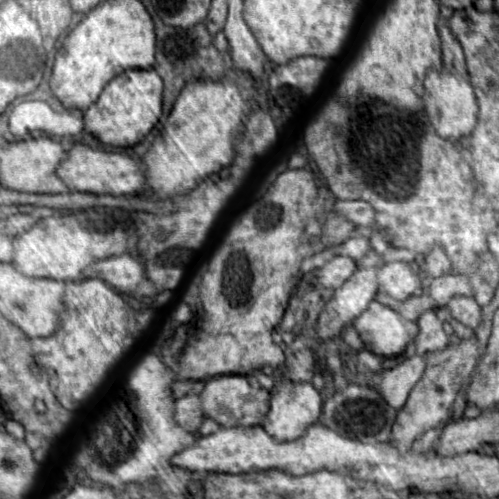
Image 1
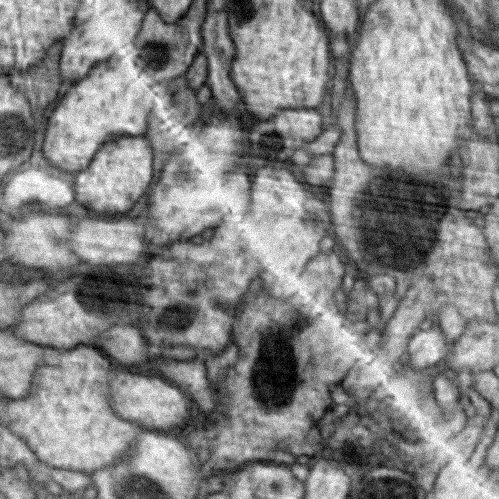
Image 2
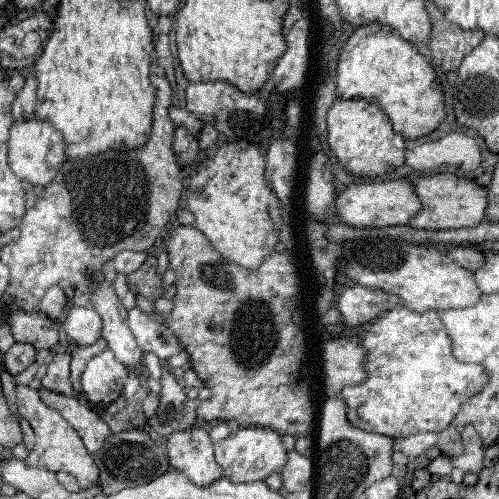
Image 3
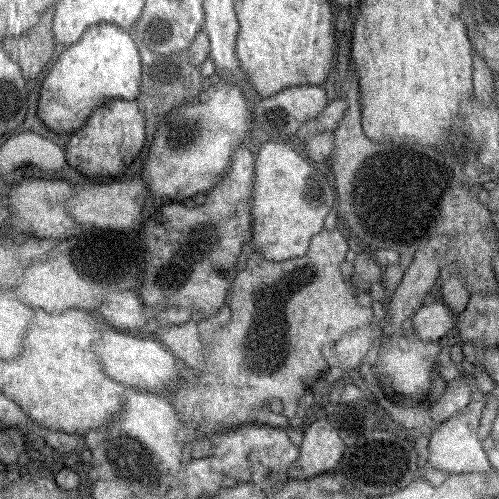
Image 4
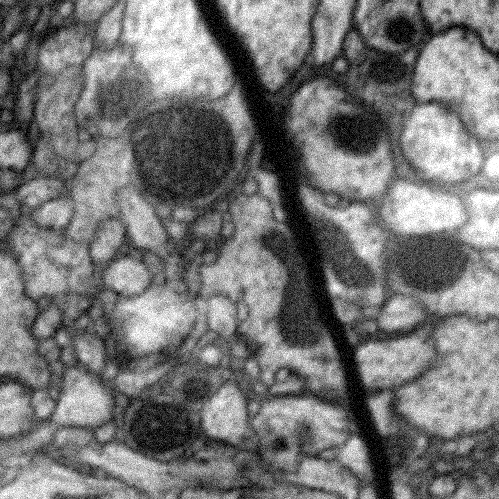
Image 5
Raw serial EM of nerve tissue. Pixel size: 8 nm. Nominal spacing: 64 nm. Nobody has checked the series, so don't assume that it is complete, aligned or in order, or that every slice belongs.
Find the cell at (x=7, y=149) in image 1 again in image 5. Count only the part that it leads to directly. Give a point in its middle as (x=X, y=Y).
(x=493, y=216)

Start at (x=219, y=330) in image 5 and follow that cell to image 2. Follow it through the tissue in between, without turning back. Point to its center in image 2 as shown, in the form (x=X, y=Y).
(x=364, y=379)

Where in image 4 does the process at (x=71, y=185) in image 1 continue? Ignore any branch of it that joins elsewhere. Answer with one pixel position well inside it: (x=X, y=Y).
(x=112, y=205)

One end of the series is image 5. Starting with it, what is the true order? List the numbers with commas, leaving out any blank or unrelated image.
5, 4, 2, 3, 1

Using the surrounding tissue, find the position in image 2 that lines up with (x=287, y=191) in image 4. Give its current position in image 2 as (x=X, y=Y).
(x=283, y=216)

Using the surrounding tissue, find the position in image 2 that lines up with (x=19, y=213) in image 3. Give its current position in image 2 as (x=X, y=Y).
(x=490, y=238)

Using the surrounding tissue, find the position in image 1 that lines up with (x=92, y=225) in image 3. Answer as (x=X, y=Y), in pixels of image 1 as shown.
(x=400, y=177)

